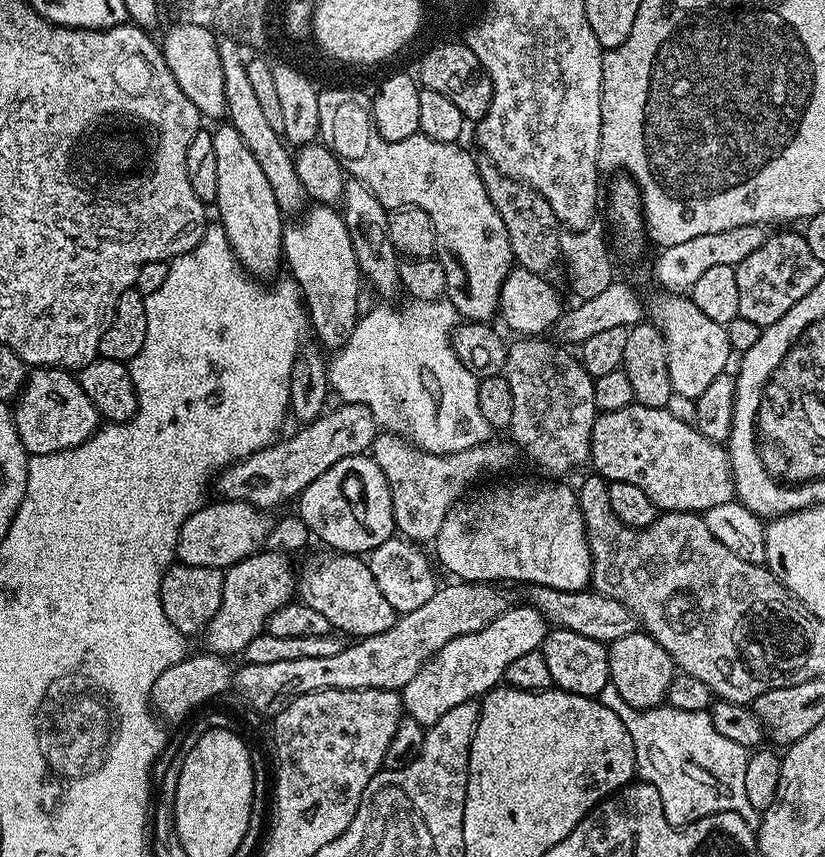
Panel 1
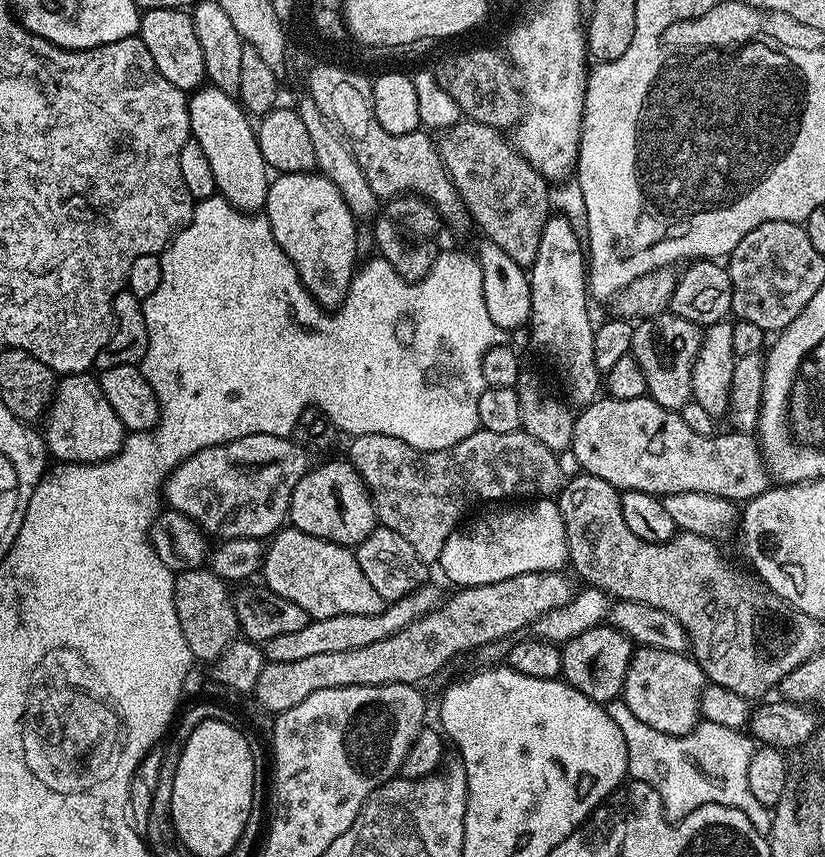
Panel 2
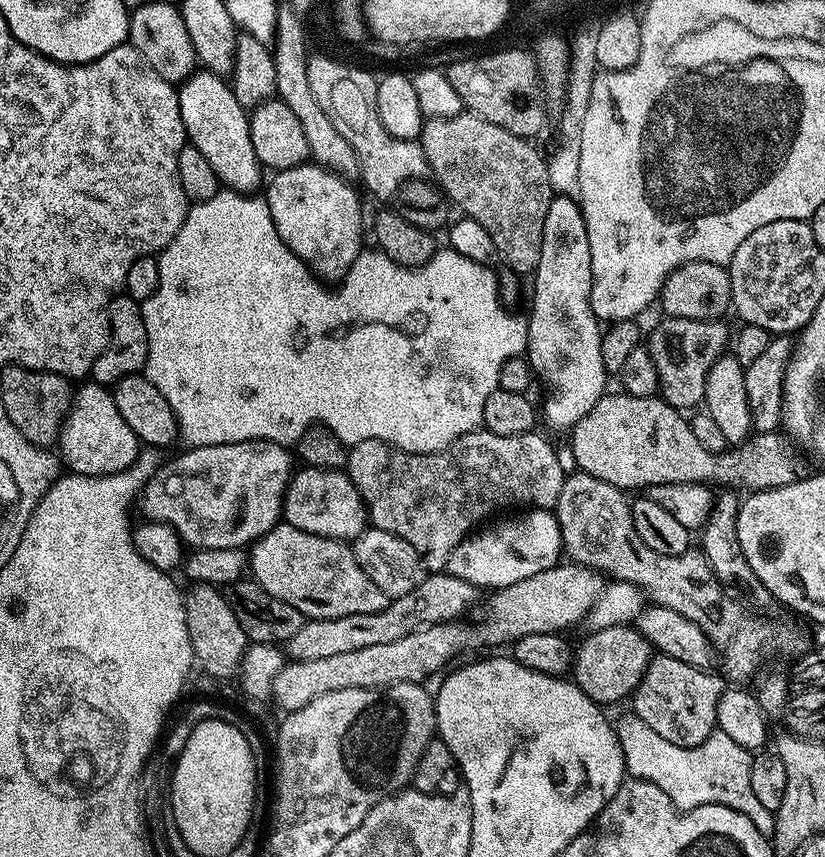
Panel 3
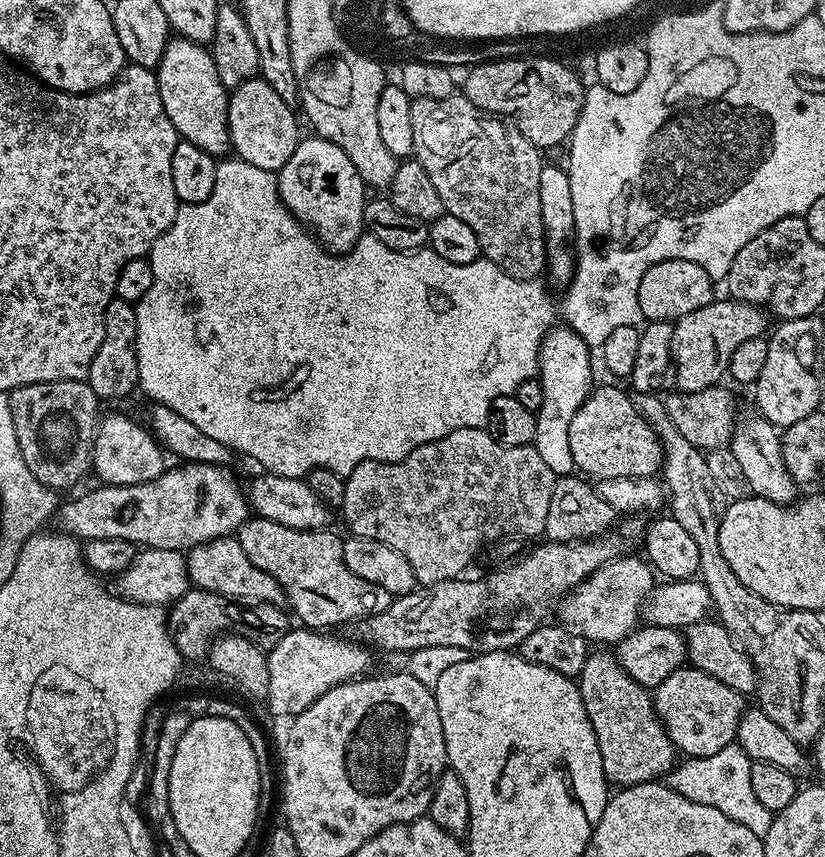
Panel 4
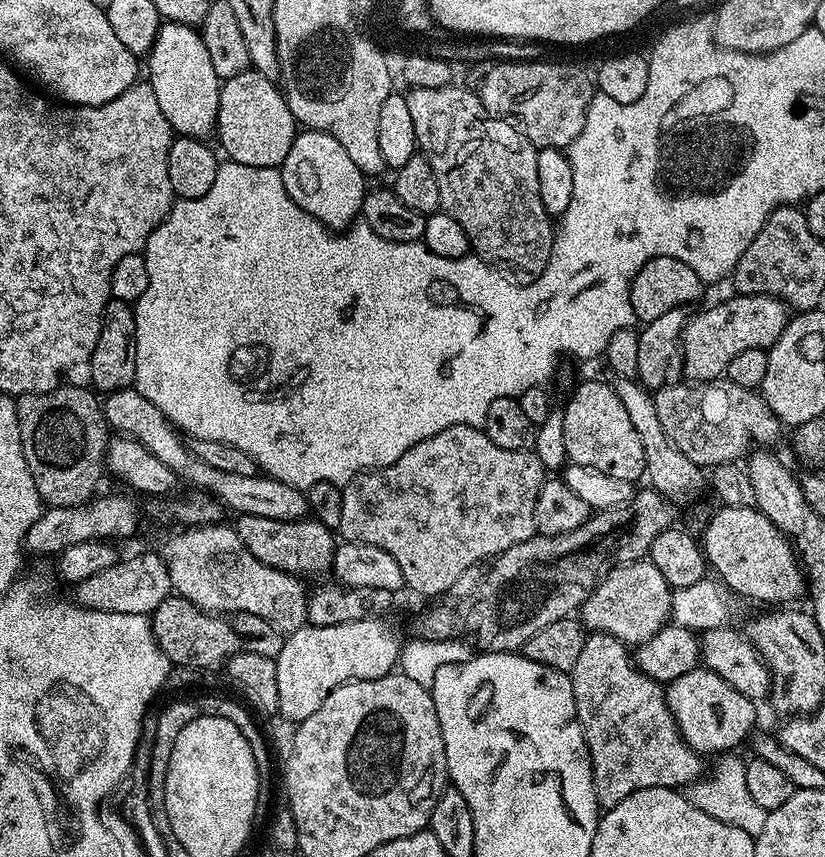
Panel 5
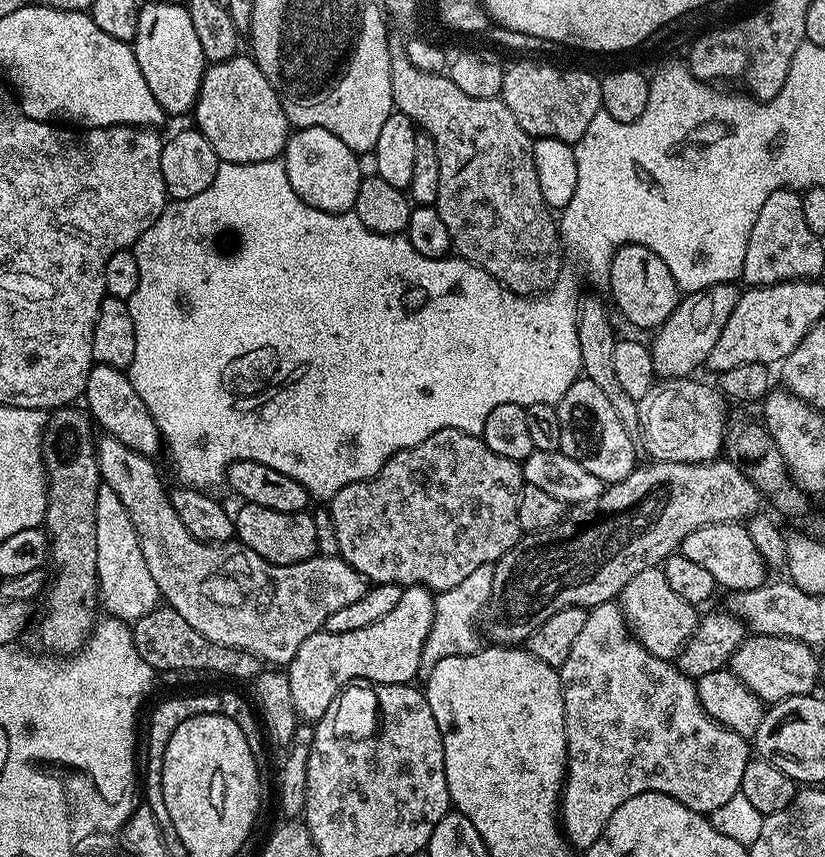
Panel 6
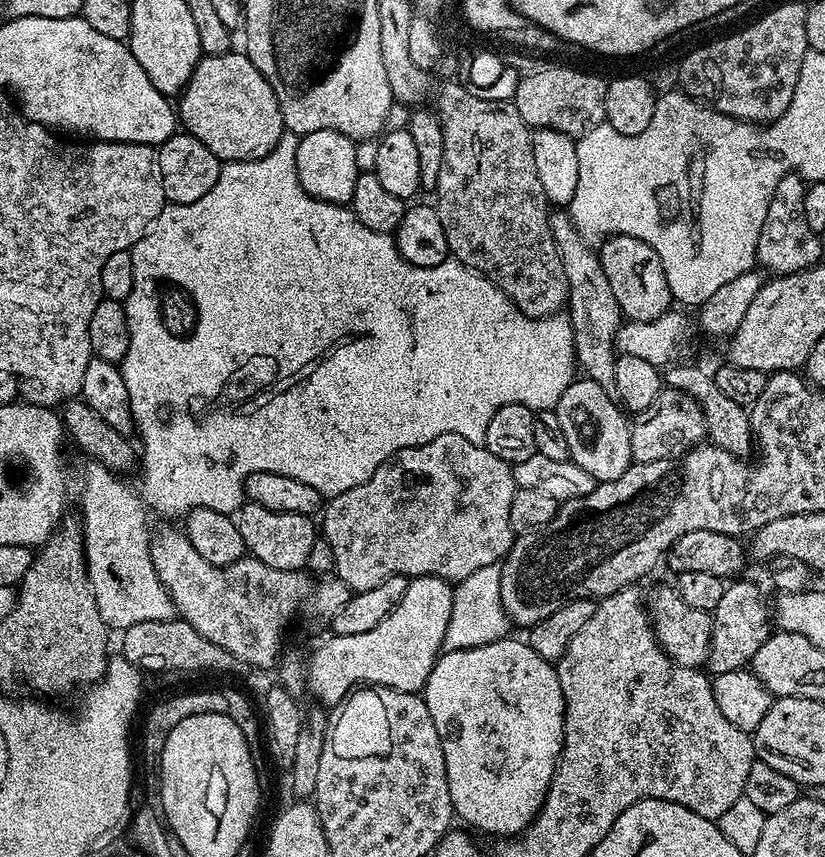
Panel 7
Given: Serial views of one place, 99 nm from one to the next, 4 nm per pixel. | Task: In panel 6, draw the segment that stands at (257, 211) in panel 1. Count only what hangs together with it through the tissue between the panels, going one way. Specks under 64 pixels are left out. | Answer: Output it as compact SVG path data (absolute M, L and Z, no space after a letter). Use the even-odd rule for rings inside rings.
M145 3L140 10L134 51L138 70L142 70L142 78L146 78L146 86L150 86L150 94L154 94L160 109L169 117L191 113L200 97L206 61L187 7L183 3Z

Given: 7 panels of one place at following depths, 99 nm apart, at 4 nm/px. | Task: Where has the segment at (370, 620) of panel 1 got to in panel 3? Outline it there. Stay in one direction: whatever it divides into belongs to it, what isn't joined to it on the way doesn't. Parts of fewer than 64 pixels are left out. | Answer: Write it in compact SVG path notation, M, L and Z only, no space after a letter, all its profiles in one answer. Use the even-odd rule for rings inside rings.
M283 522L275 524L251 545L250 572L271 596L290 602L290 606L313 620L346 618L346 614L378 614L390 602L389 596L375 582L370 582L366 570L358 566L345 541L306 534L306 530Z

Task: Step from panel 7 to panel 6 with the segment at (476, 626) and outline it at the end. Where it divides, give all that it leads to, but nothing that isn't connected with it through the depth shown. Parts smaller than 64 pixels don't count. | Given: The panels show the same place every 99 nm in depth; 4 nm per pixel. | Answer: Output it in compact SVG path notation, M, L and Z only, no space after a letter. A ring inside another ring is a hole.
M483 564L464 578L458 586L450 591L437 593L433 599L432 626L428 631L428 638L423 644L420 654L420 664L417 677L426 682L434 670L434 666L442 659L454 656L469 656L477 651L480 646L479 637L474 634L474 624L485 607L488 595L494 586L494 567L491 564Z

